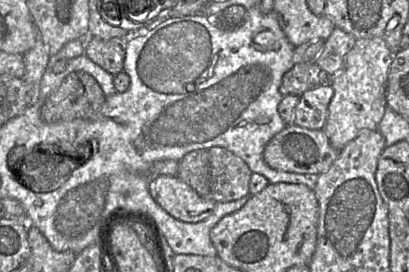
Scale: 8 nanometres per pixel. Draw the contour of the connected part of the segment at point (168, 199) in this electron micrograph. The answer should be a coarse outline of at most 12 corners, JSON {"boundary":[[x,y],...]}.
{"boundary":[[177,176],[148,184],[153,199],[172,217],[195,223],[216,202]]}

